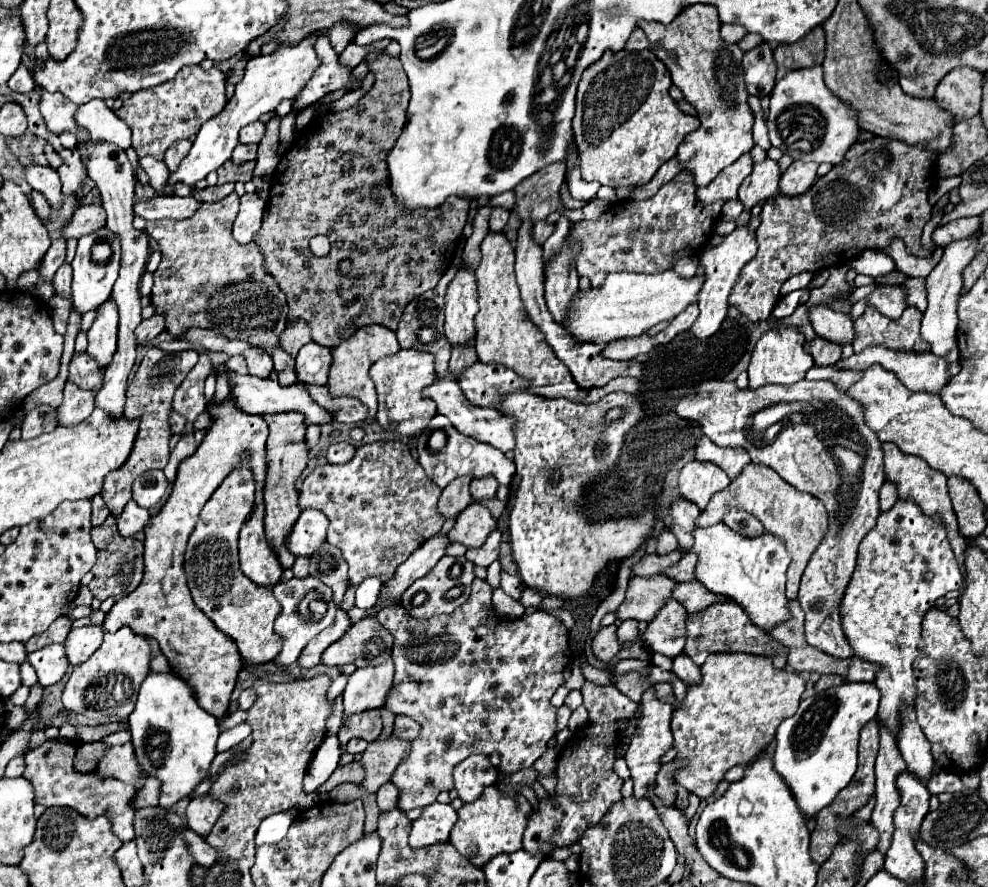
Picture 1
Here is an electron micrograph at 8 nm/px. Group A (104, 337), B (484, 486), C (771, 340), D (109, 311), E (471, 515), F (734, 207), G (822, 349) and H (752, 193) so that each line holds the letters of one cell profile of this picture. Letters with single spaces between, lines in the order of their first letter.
A D
B
C
E
F
G
H

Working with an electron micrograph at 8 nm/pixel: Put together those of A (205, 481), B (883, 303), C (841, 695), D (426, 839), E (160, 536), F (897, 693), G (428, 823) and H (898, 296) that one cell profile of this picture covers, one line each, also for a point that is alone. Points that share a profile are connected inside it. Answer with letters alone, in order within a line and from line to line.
A E
B H
C
D G
F

